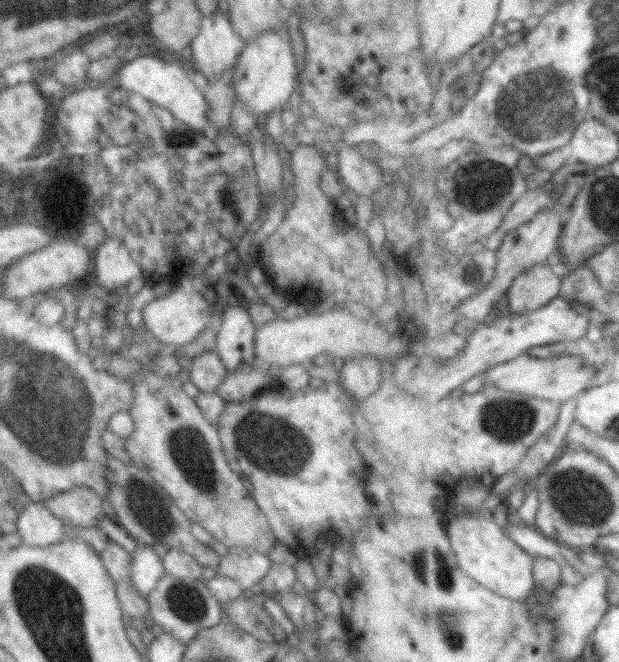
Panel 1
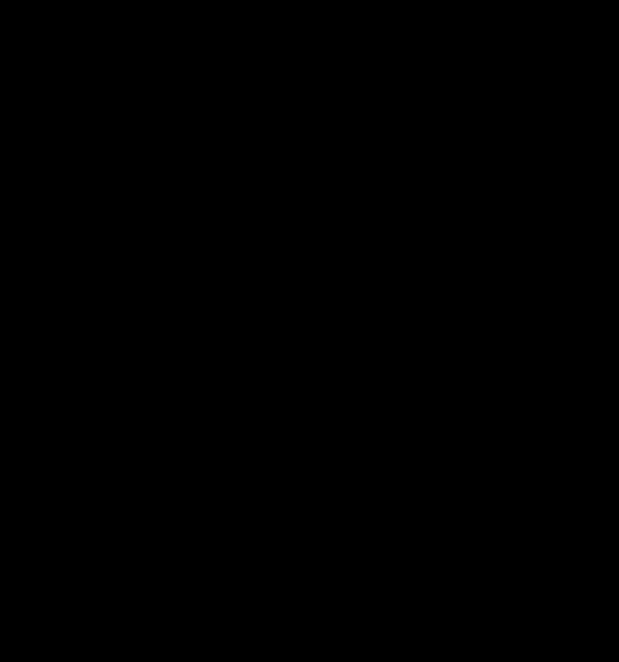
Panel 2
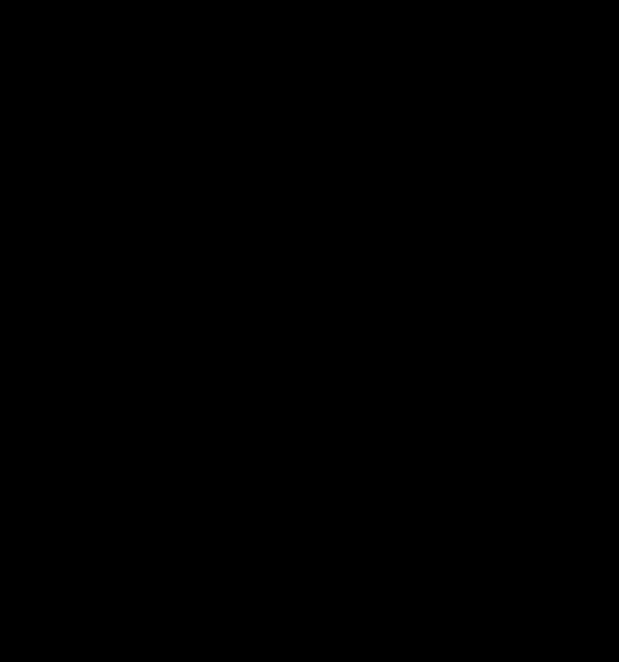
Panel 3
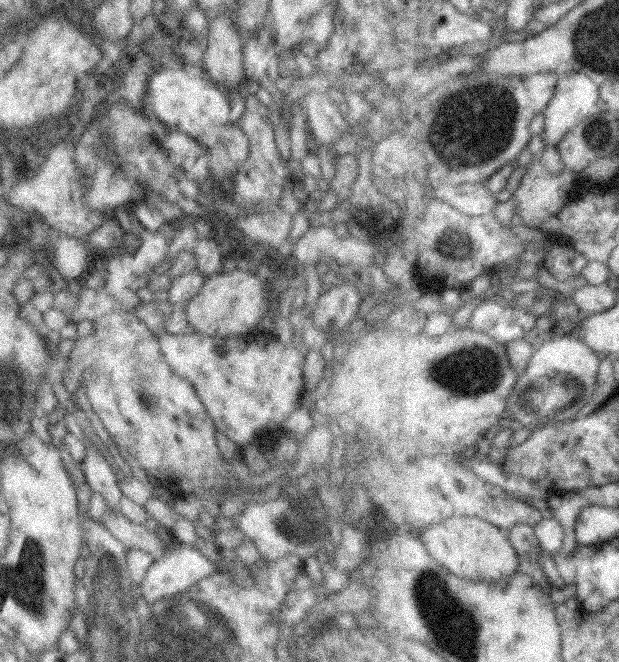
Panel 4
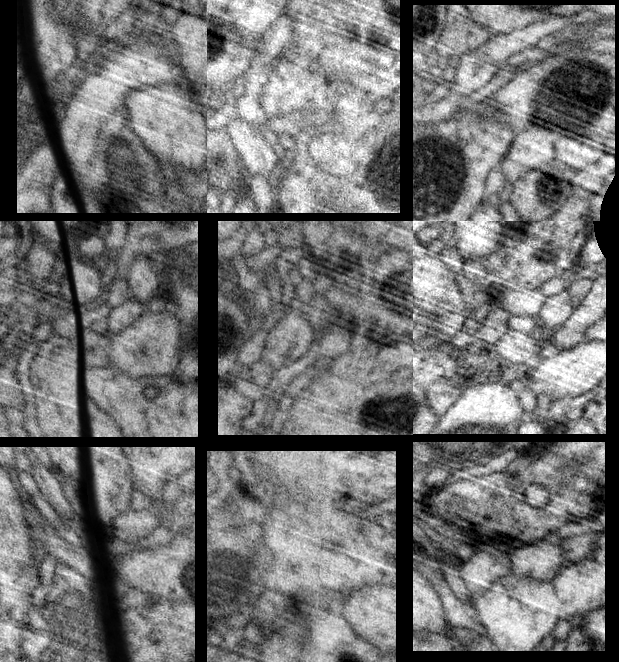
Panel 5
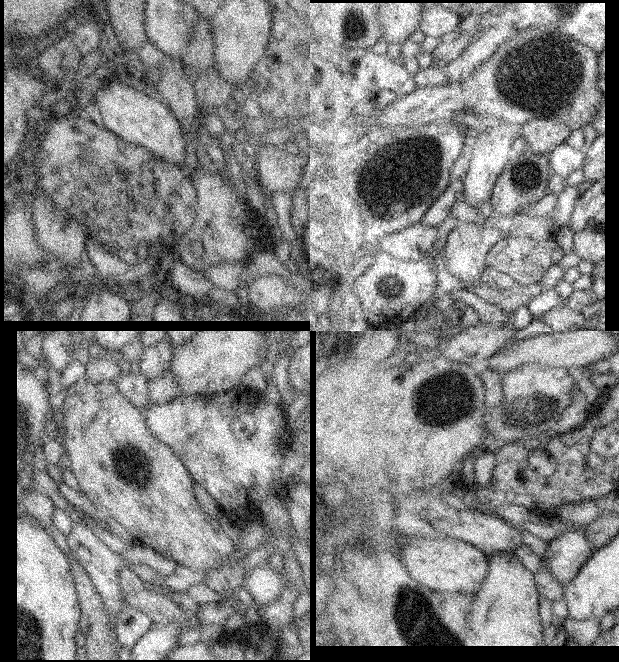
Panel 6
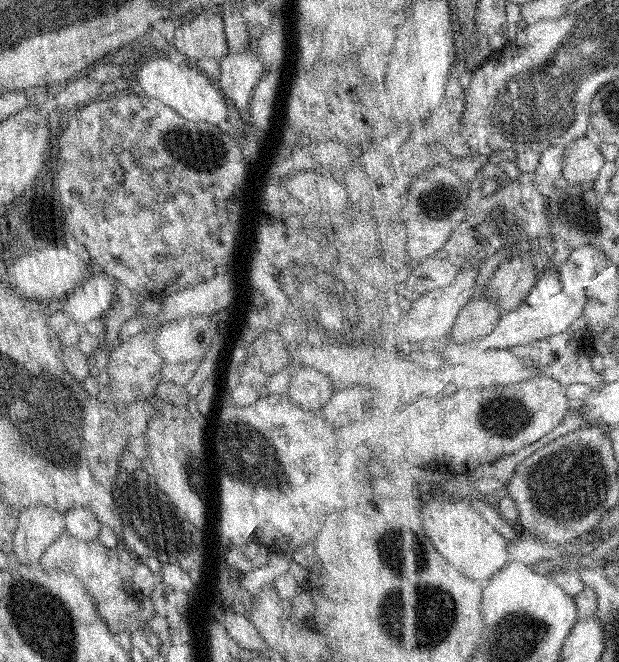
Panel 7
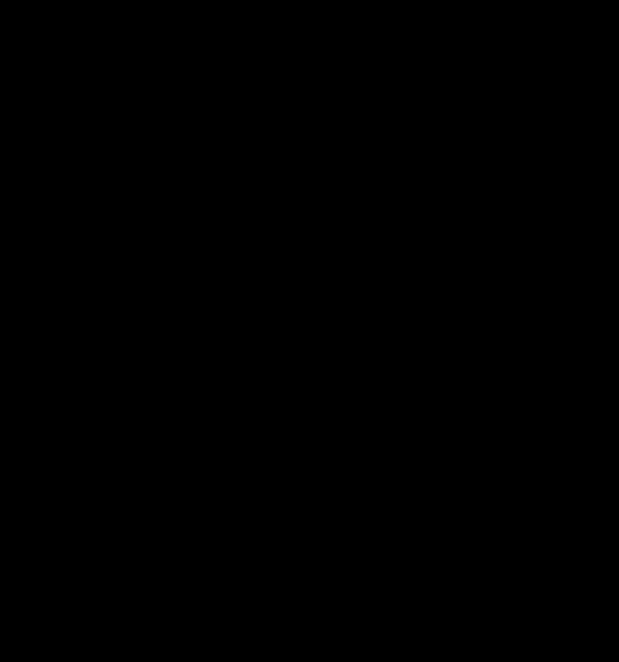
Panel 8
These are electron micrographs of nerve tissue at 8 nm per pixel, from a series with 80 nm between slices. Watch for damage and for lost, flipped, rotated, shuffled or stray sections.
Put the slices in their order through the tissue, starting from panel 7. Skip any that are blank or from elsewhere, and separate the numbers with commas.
7, 1, 6, 4, 5

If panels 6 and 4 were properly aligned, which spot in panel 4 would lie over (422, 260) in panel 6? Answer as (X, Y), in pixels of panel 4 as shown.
(488, 218)

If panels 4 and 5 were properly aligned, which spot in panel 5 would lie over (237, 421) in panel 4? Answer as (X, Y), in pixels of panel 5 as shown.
(154, 474)

